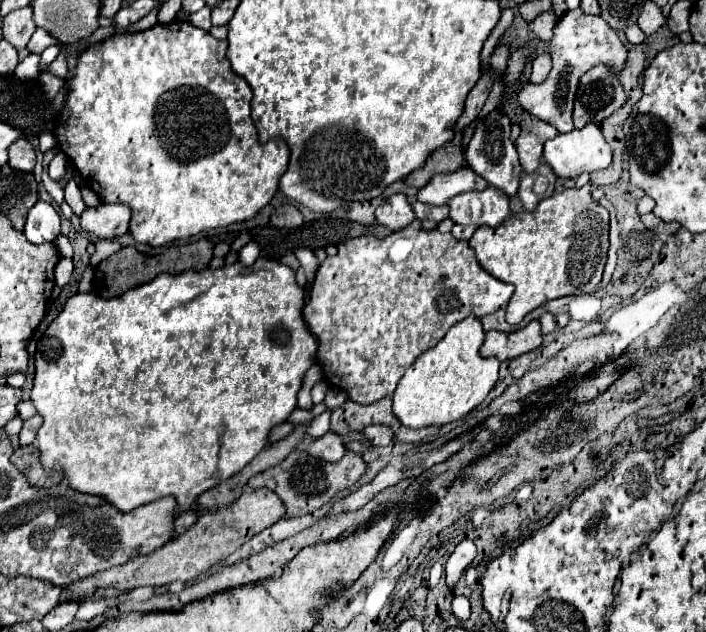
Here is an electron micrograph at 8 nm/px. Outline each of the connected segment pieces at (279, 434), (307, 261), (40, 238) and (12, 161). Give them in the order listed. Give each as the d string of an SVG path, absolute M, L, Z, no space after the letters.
M286 422L282 425L274 427L270 432L269 441L276 442L281 439L284 439L285 437L287 437L287 435L289 435L289 433L291 433L291 431L293 431L293 429L296 426L297 425L295 425L295 424Z
M297 249L297 251L295 251L295 255L297 255L297 259L301 261L301 267L303 267L303 271L305 271L307 285L309 285L309 283L313 281L315 273L317 273L319 261L317 261L317 257L315 257L315 253L313 253L311 249Z
M37 201L27 211L23 233L31 243L55 241L55 237L59 235L59 229L61 229L61 221L59 221L59 215L51 203Z
M21 137L9 147L9 165L17 171L33 171L35 151L27 139Z

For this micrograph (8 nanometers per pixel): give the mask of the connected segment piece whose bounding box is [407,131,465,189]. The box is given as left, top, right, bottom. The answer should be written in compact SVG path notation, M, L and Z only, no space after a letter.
M457 131L455 133L455 139L449 141L447 145L439 147L439 151L433 151L429 155L429 159L425 161L423 167L419 167L417 171L413 171L409 177L407 177L407 183L421 189L425 187L435 175L441 175L441 173L449 173L449 171L455 171L459 167L463 167L463 149L461 149L461 133Z

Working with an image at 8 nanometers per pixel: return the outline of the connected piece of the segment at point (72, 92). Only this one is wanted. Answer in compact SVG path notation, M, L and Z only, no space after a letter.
M171 21L167 25L157 23L155 27L145 29L145 31L121 33L101 43L89 45L79 55L77 65L71 71L71 77L67 79L67 97L61 111L55 117L55 127L53 127L57 147L71 161L73 169L79 171L83 183L87 183L87 187L91 187L99 195L101 203L123 203L131 207L129 233L133 235L137 243L161 247L175 239L187 239L215 227L225 227L231 223L253 219L273 199L279 187L279 179L289 163L289 147L279 139L273 139L271 143L265 143L265 145L257 141L257 129L251 121L251 107L249 107L251 89L247 81L231 69L225 57L225 49L227 49L225 41L219 41L211 33L199 27L193 27L189 21Z

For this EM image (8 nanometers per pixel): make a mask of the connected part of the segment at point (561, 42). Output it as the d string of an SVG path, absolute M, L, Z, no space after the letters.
M581 9L567 11L553 27L553 39L549 43L531 41L531 49L533 49L533 57L549 53L553 69L543 83L531 83L531 81L521 83L517 91L517 103L527 113L557 127L559 133L569 133L573 129L571 113L573 113L579 79L595 65L609 65L613 75L621 75L627 61L627 49L619 41L617 33L601 17L587 15Z

